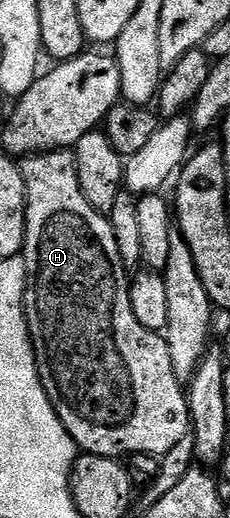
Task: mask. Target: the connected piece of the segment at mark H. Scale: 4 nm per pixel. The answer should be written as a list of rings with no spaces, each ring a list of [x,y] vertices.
[[[58,149],[58,150],[55,150],[55,151],[39,151],[39,152],[37,152],[37,154],[36,154],[36,155],[27,155],[27,156],[24,156],[24,158],[22,158],[22,159],[21,159],[21,160],[20,160],[20,163],[19,163],[19,166],[20,166],[20,168],[21,168],[21,172],[22,172],[22,173],[23,173],[23,181],[24,181],[24,182],[25,182],[25,250],[24,250],[24,252],[23,252],[23,258],[24,258],[24,260],[25,260],[25,264],[26,264],[26,265],[27,265],[27,277],[28,277],[28,278],[29,278],[29,279],[28,279],[28,280],[27,280],[27,281],[26,281],[26,282],[25,282],[25,320],[26,320],[26,321],[27,321],[27,325],[28,325],[28,326],[29,326],[29,336],[30,336],[30,337],[31,337],[31,341],[32,341],[32,342],[33,342],[33,348],[34,348],[34,349],[35,349],[35,361],[36,361],[36,362],[37,362],[37,368],[38,368],[38,369],[39,369],[39,377],[40,377],[40,378],[41,378],[41,380],[42,380],[42,381],[43,381],[43,389],[44,389],[44,390],[45,390],[45,392],[46,392],[46,393],[47,393],[47,397],[48,397],[48,398],[49,398],[49,400],[50,400],[50,401],[51,401],[51,405],[52,405],[52,406],[53,406],[53,408],[54,408],[54,409],[55,409],[55,413],[59,413],[59,421],[63,421],[63,425],[64,425],[64,426],[65,426],[65,428],[66,428],[66,429],[67,429],[67,433],[71,433],[71,437],[72,437],[72,438],[73,438],[73,439],[74,439],[74,440],[75,440],[75,441],[76,441],[76,443],[77,443],[77,446],[78,446],[78,448],[80,448],[80,450],[81,450],[81,451],[82,451],[82,452],[85,452],[85,453],[88,453],[88,454],[90,454],[90,455],[102,455],[102,456],[103,456],[103,457],[111,457],[111,458],[112,458],[112,459],[116,459],[116,458],[118,458],[118,457],[128,457],[128,456],[130,456],[130,455],[138,455],[138,454],[139,454],[139,453],[147,453],[147,454],[148,454],[148,455],[155,455],[155,456],[158,456],[158,457],[160,457],[160,456],[163,456],[163,455],[165,455],[165,454],[166,454],[166,453],[167,453],[167,449],[171,449],[171,448],[172,448],[172,447],[173,447],[173,446],[174,446],[174,445],[176,445],[176,444],[177,444],[177,442],[179,442],[179,441],[180,441],[180,439],[181,439],[181,438],[183,438],[183,436],[185,436],[185,435],[187,435],[187,434],[190,434],[190,431],[191,431],[191,424],[190,424],[190,422],[189,422],[189,400],[188,400],[188,398],[187,398],[187,391],[186,391],[186,388],[185,388],[185,387],[184,387],[184,386],[183,386],[183,384],[182,384],[182,383],[180,383],[180,382],[179,382],[179,381],[178,381],[178,379],[177,379],[177,378],[176,378],[176,377],[175,377],[175,369],[171,369],[171,353],[170,353],[170,352],[169,352],[169,350],[168,350],[168,349],[167,349],[167,341],[166,341],[166,340],[165,340],[165,336],[164,336],[164,334],[161,334],[161,333],[158,333],[158,332],[155,332],[155,331],[152,331],[152,330],[151,330],[151,329],[143,329],[143,325],[139,325],[139,321],[138,321],[138,319],[137,319],[137,318],[135,318],[135,313],[131,313],[131,297],[130,297],[130,296],[129,296],[129,285],[130,285],[130,282],[131,282],[131,279],[130,279],[130,276],[129,276],[129,275],[128,275],[128,274],[127,274],[127,268],[126,268],[126,266],[125,266],[125,263],[124,263],[124,262],[123,262],[123,260],[121,260],[121,258],[120,258],[120,257],[119,257],[119,245],[115,245],[115,233],[114,233],[114,232],[113,232],[113,227],[112,227],[112,226],[111,226],[111,224],[109,224],[109,221],[108,221],[108,218],[106,218],[106,216],[104,216],[104,215],[100,215],[100,214],[99,214],[99,213],[98,213],[98,212],[97,212],[97,211],[96,211],[96,210],[95,210],[95,209],[91,209],[91,205],[87,205],[87,197],[83,197],[83,189],[82,189],[82,188],[81,188],[81,186],[80,186],[80,185],[79,185],[79,173],[78,173],[78,172],[77,172],[77,162],[76,162],[76,161],[75,161],[75,157],[74,157],[74,156],[73,156],[73,151],[72,151],[72,150],[69,150],[69,149]]]

